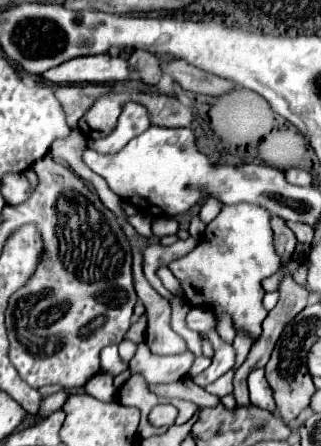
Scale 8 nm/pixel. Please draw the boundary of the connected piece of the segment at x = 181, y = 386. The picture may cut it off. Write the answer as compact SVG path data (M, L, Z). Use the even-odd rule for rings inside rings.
M189 377L181 379L177 383L171 385L151 385L157 393L165 393L167 397L181 397L181 399L189 399L199 407L213 407L221 401L221 397L207 393L203 387L195 385Z

